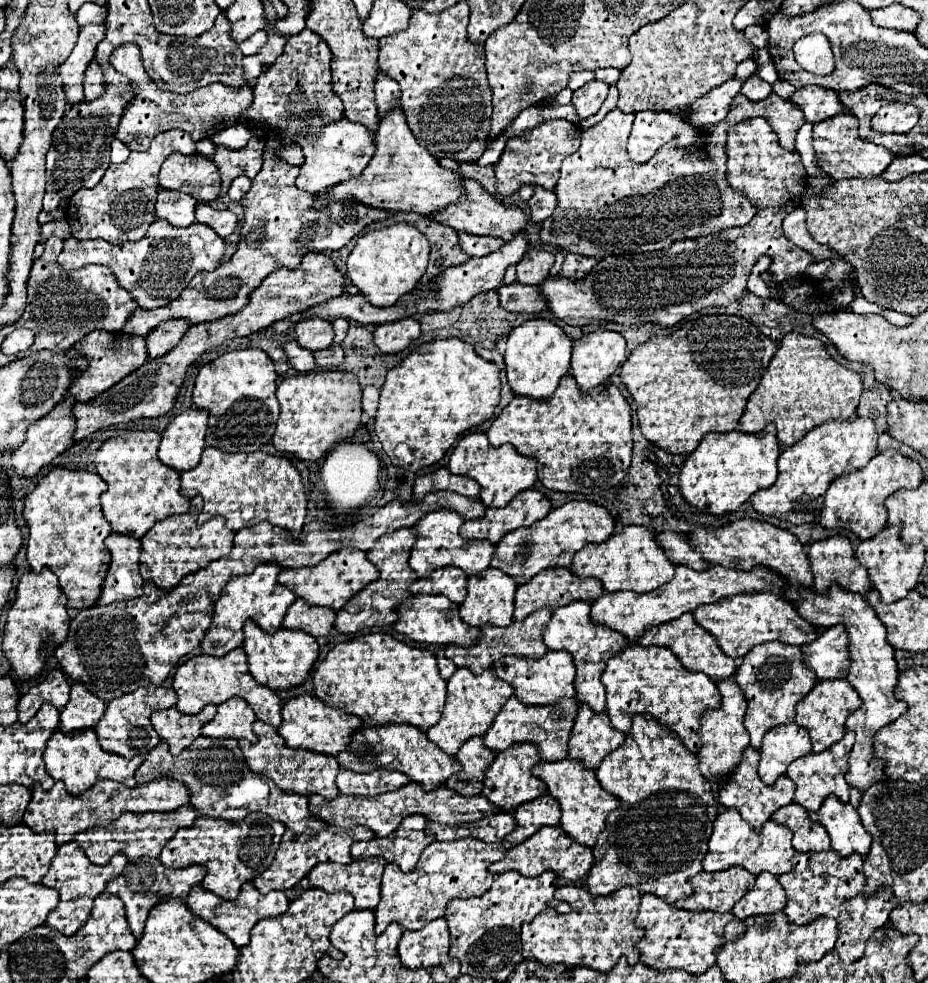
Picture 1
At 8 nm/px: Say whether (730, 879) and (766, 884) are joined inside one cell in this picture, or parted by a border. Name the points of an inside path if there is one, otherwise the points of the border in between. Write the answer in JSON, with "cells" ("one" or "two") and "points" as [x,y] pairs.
{"cells":"two","points":[[732,912],[733,908],[737,905],[737,902],[740,902],[741,898],[744,898],[745,894],[748,894],[754,888],[756,877]]}

